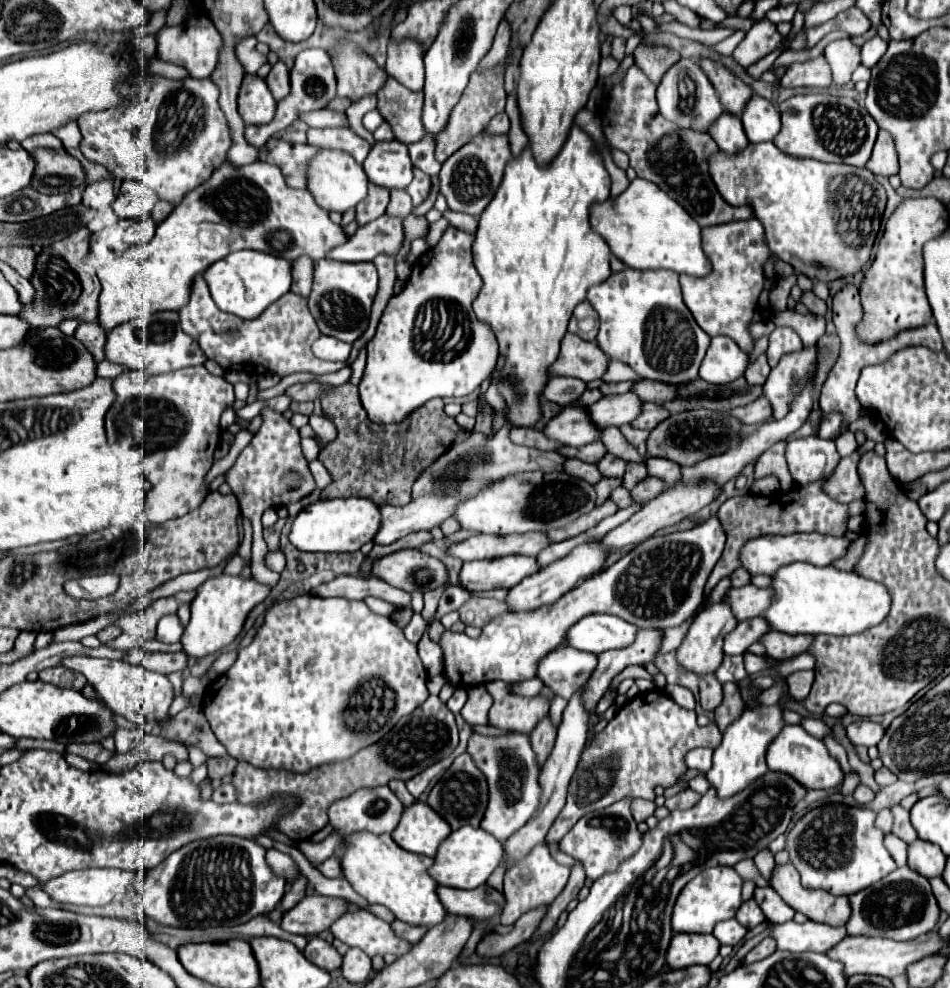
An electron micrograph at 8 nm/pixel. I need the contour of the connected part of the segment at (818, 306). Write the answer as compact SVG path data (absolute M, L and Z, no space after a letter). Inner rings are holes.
M804 293L802 303L804 303L804 305L806 305L814 315L820 315L820 317L824 317L824 315L826 315L826 311L828 311L826 303L824 303L822 299L818 299L814 293Z

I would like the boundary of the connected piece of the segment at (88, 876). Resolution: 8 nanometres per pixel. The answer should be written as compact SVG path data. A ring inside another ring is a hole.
M120 869L70 871L70 873L52 877L50 881L42 883L42 891L46 891L52 901L58 901L62 905L90 905L90 907L74 907L72 909L74 913L94 913L102 917L138 921L139 923L143 923L148 917L142 905L144 889L146 889L145 879L144 885L137 884L137 879L132 879L128 871L120 871Z

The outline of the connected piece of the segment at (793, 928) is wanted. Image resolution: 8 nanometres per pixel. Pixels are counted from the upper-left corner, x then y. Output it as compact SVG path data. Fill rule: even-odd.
M786 921L782 925L770 925L770 937L774 937L776 949L780 951L826 953L846 937L846 929L816 921L806 921L802 925L796 921Z

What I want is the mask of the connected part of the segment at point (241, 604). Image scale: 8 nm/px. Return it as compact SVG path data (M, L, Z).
M220 573L216 577L208 577L208 581L204 581L196 589L196 597L192 599L192 605L190 605L192 615L182 635L184 651L192 657L204 657L230 645L238 637L250 609L260 601L264 601L268 593L270 593L270 587L264 583L258 583L252 575L242 577L242 575Z

